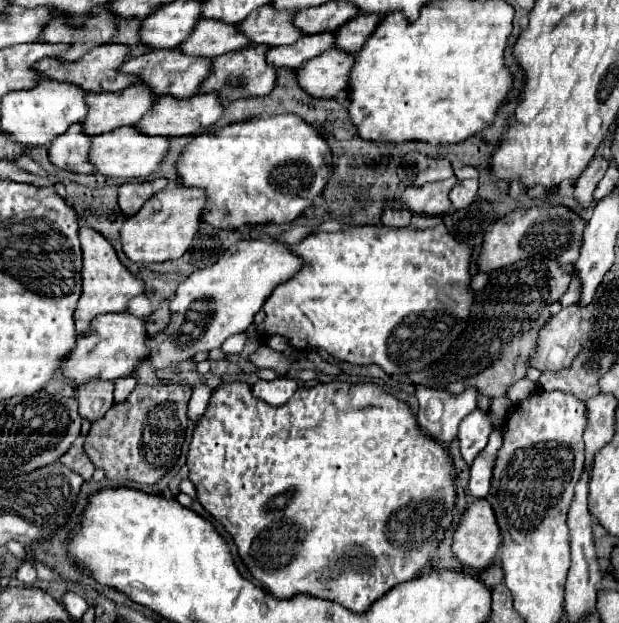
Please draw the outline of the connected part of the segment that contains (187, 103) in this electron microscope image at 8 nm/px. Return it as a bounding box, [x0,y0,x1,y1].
[136,94,224,136]

